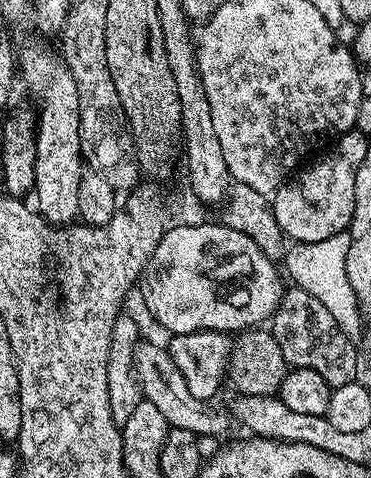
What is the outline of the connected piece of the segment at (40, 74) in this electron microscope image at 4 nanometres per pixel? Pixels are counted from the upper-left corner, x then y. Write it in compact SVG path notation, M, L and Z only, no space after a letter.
M28 45L24 50L19 50L18 73L22 85L32 92L34 100L40 101L36 119L35 208L49 226L64 227L67 221L77 220L78 183L82 183L86 162L80 151L78 87L63 56L53 49Z

